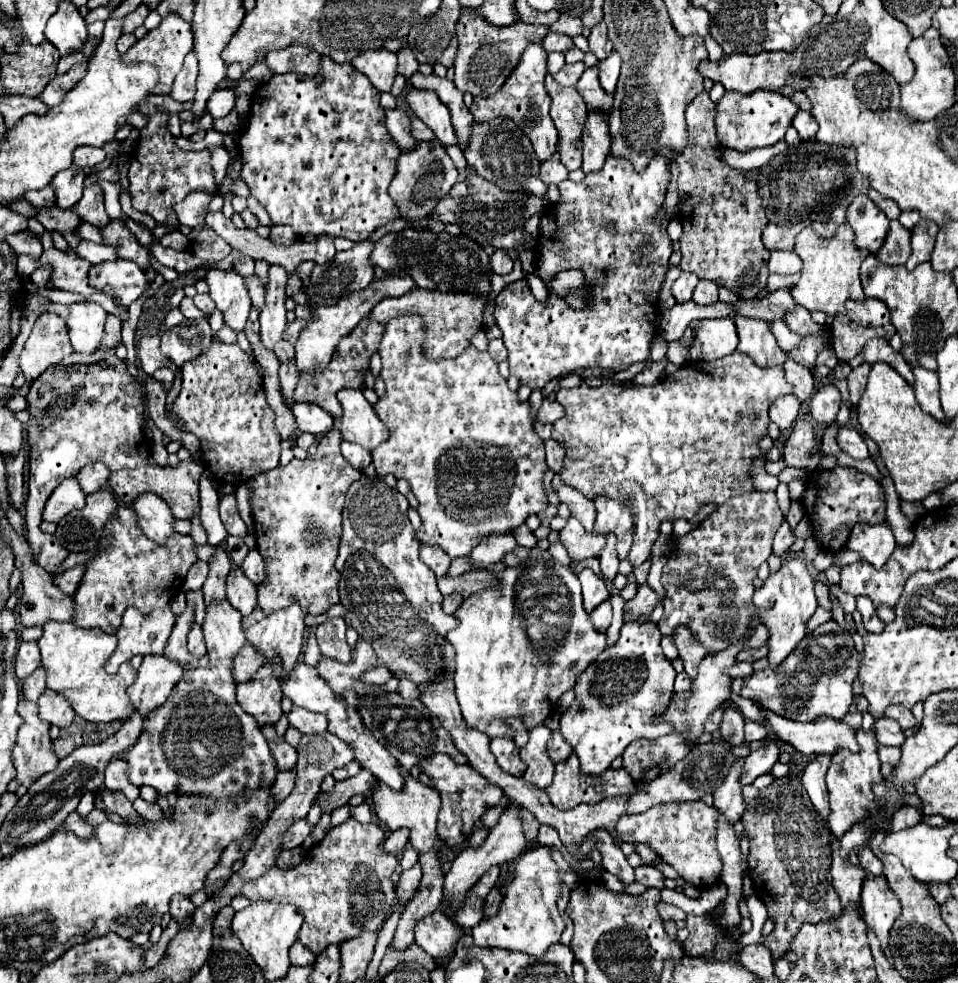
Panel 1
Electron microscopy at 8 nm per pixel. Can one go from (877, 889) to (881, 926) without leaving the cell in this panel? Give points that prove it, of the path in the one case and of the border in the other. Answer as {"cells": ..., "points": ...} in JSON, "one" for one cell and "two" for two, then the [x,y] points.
{"cells":"one","points":[[877,908]]}

